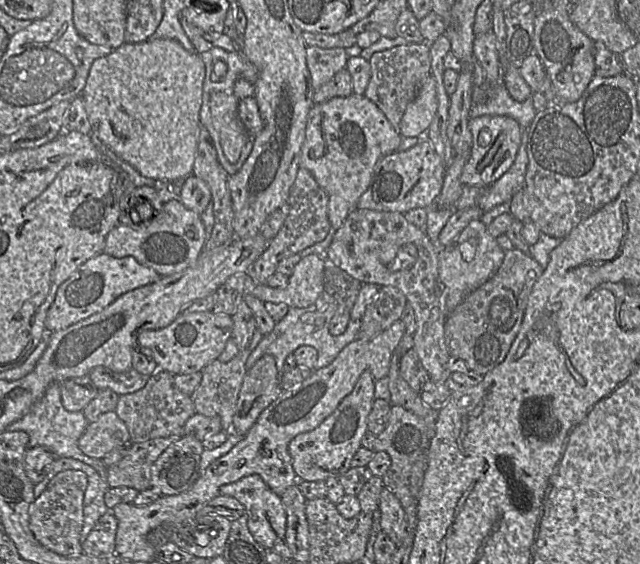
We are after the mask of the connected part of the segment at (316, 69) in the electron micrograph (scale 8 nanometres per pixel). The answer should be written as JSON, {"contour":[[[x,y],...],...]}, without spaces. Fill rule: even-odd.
{"contour":[[[307,47],[306,63],[315,90],[346,68],[348,54],[344,48]]]}

